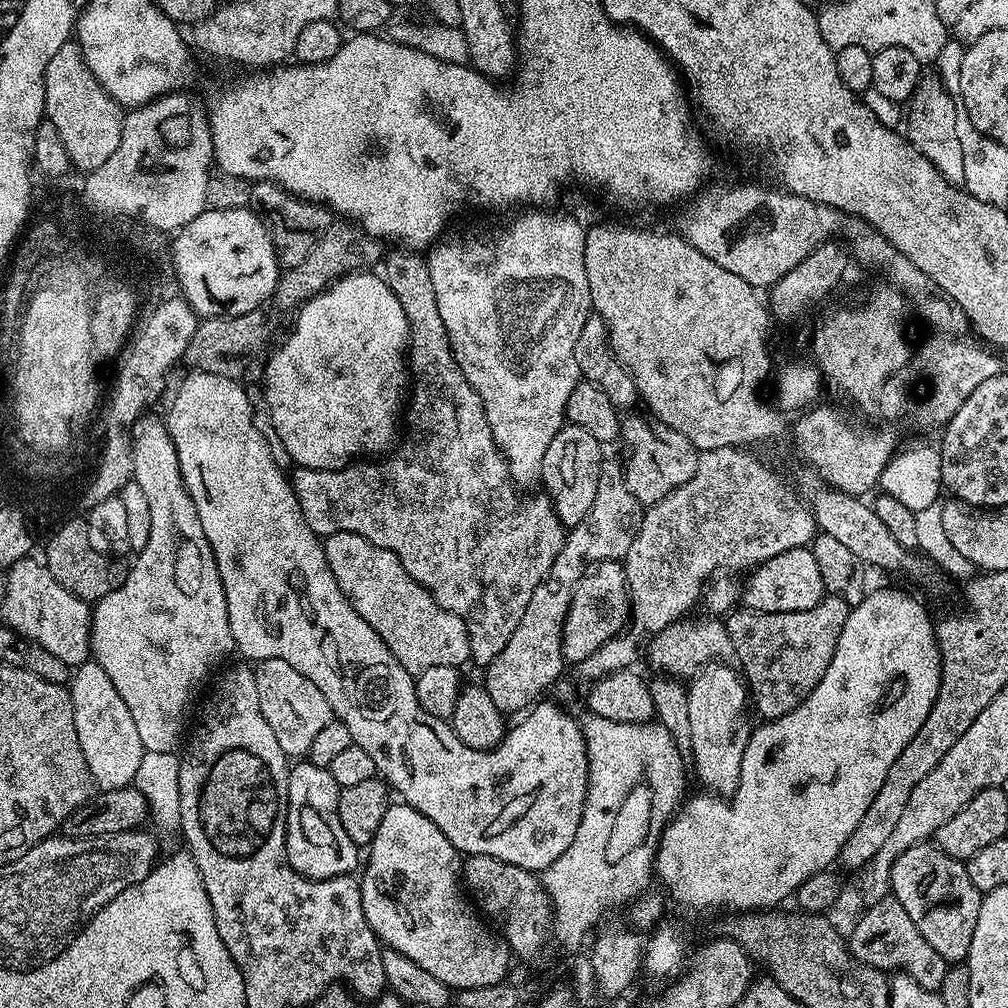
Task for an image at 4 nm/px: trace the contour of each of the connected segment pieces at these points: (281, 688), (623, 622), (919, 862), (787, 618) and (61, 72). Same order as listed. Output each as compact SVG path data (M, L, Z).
M278 658L259 661L254 671L258 682L258 706L262 706L262 718L270 722L270 730L274 730L278 746L282 746L285 756L289 758L307 757L322 726L334 719L332 708L326 702L322 690L318 690L310 678L298 674L290 662L282 662Z
M604 560L585 572L584 577L572 595L570 610L564 619L565 661L580 665L582 658L590 658L598 646L602 646L609 636L618 636L625 631L630 620L628 583L624 577L624 565L618 560Z
M932 842L910 846L910 850L902 853L898 862L894 862L890 892L898 902L902 902L906 914L910 914L914 926L918 926L918 934L922 934L922 938L926 938L926 942L930 942L930 946L934 946L934 950L938 950L938 954L942 954L942 958L949 965L959 965L967 961L970 938L974 938L974 922L978 922L982 893L976 889L974 882L970 882L965 861L954 859Z
M828 594L810 610L733 610L727 613L735 663L742 669L751 703L764 715L761 717L765 721L790 714L790 710L797 708L810 690L822 682L822 674L826 674L826 666L830 666L830 658L834 658L834 646L838 646L838 637L842 635L842 626L846 626L849 611L850 606L841 596Z
M75 42L64 44L58 50L58 54L50 58L44 71L44 85L46 86L45 117L58 130L58 138L62 138L62 146L66 146L66 154L70 154L72 168L76 170L81 168L81 173L84 174L98 170L98 166L102 166L102 162L107 162L110 154L118 150L118 142L122 142L125 113L122 111L121 104L114 98L110 98L110 94L100 85L98 78L90 74L90 66L86 66L86 58L82 54L80 45Z

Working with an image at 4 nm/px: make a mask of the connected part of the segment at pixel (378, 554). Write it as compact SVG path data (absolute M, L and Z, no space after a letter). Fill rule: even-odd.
M345 532L325 536L322 543L324 557L330 566L330 574L334 574L342 594L346 594L354 610L358 610L358 614L366 618L370 626L374 626L378 638L386 642L386 646L396 655L398 662L405 670L419 674L430 670L430 666L450 666L459 669L460 664L467 665L471 661L470 638L462 618L458 618L458 614L450 614L450 610L442 610L442 606L438 606L433 596L418 581L410 578L410 574L393 552L382 550L366 542L358 534L346 534Z

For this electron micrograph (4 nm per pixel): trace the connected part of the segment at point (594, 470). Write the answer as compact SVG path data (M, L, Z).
M565 423L564 427L554 434L554 442L546 446L546 458L542 458L540 484L543 491L552 499L554 510L564 524L571 530L575 524L582 522L594 506L594 493L598 490L598 474L602 463L602 445L594 434L582 430L582 426Z

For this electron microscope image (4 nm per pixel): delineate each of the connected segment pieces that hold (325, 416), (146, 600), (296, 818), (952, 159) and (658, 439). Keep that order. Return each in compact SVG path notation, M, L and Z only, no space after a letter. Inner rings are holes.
M365 270L334 281L331 288L301 304L294 319L288 337L267 353L262 385L266 411L286 446L289 461L301 468L331 472L357 458L387 453L397 439L396 411L401 411L406 400L408 319L402 302L375 271Z
M143 415L131 428L132 480L142 486L142 494L146 494L150 502L150 542L146 542L141 552L135 553L136 561L124 584L117 583L111 592L95 601L91 659L110 674L110 682L114 682L118 694L122 694L122 702L126 702L130 714L134 714L134 726L138 726L144 751L176 752L176 743L184 728L184 711L192 700L192 691L208 675L211 677L228 655L233 655L236 643L230 634L226 590L210 542L206 542L206 530L202 530L198 510L194 510L194 502L184 488L176 452L168 438L168 425L161 417L159 420L152 415Z
M306 758L289 767L286 854L292 869L298 874L309 876L311 880L329 880L335 876L347 876L355 873L362 860L361 849L350 838L350 834L346 834L346 830L342 830L342 818L338 818L340 790L338 782L334 782L334 774L330 774L328 768L314 766Z
M921 75L920 81L906 104L906 139L943 174L949 183L960 186L964 183L962 174L962 146L958 146L958 134L954 131L954 114L958 111L957 101L944 89L936 76Z
M636 414L625 415L620 425L620 436L624 440L625 450L628 451L628 457L623 457L622 460L624 477L626 486L630 494L634 494L636 501L641 506L651 506L662 502L662 498L694 478L700 452L690 442L690 438L686 438L686 434L678 434L678 430L647 415L632 415Z

